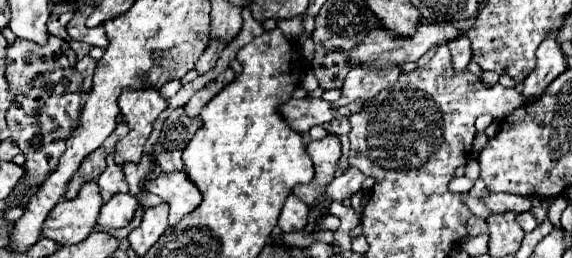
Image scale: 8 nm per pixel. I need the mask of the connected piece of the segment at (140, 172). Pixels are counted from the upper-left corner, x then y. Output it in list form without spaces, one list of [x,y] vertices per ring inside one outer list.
[[[144,154],[138,164],[128,162],[122,166],[122,170],[126,174],[126,182],[130,184],[130,194],[136,196],[140,192],[140,182],[146,180],[146,176],[152,172],[152,168],[154,168],[154,160],[148,154]]]

